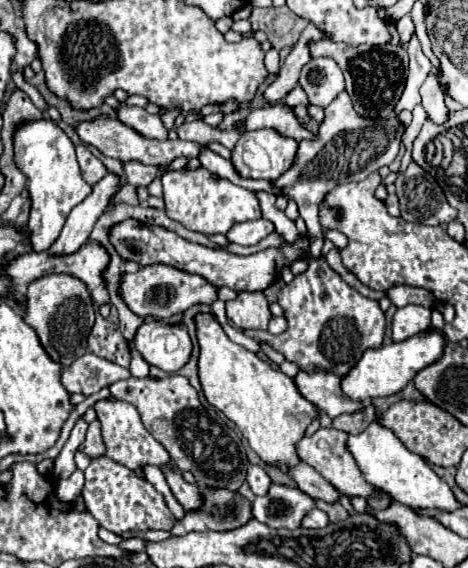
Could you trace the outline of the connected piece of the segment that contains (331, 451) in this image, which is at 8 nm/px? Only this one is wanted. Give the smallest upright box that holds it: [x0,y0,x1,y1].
[295,428,387,508]

